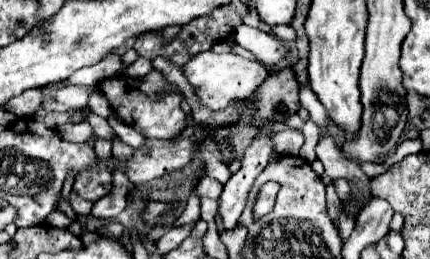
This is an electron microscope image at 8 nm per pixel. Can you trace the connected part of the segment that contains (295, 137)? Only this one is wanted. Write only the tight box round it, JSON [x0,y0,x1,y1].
[271,128,303,154]

